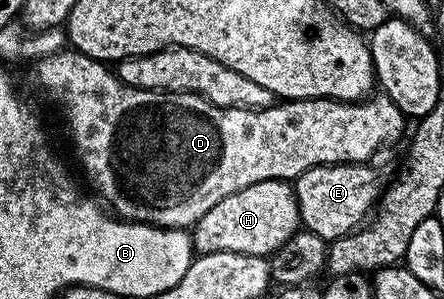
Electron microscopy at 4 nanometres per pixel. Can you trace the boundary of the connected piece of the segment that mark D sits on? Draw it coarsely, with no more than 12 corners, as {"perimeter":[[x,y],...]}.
{"perimeter":[[37,61],[93,195],[189,229],[220,198],[365,164],[384,94],[221,108]]}

